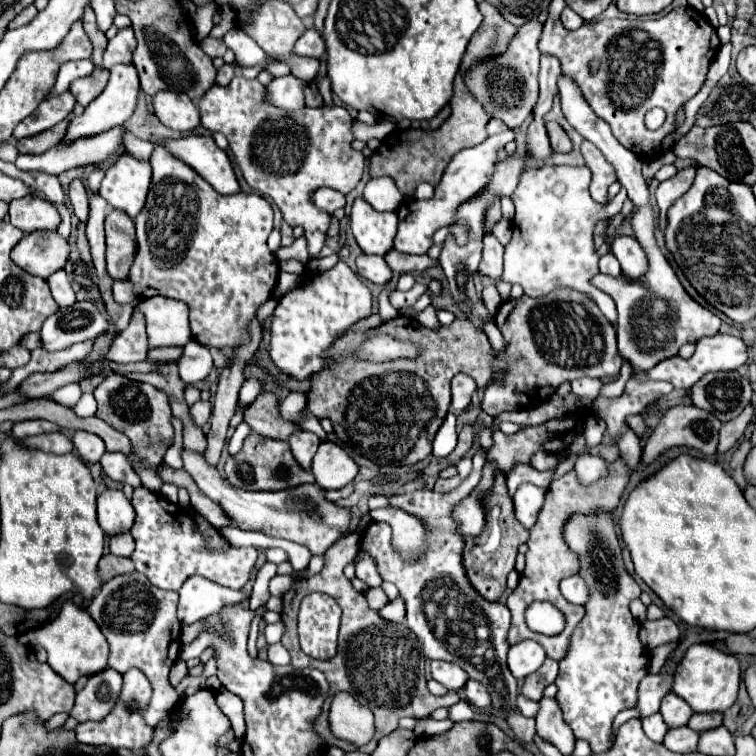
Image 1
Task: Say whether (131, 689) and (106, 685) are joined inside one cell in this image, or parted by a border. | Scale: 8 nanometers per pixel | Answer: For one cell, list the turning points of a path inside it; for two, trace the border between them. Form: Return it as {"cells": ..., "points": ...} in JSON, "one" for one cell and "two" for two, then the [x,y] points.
{"cells":"two","points":[[79,723],[104,720],[104,717],[115,707],[115,702],[122,688],[122,674]]}

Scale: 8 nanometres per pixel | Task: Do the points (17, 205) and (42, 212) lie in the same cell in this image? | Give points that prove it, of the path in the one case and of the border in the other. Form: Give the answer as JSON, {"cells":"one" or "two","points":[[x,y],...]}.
{"cells":"one","points":[[30,210]]}

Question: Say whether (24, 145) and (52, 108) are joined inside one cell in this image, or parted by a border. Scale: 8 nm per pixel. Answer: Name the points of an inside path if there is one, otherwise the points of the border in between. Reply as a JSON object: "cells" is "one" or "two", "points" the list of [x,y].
{"cells":"two","points":[[14,140],[32,137],[32,135],[37,135],[42,133],[42,131],[46,131],[46,129],[51,129],[60,121],[69,118]]}

